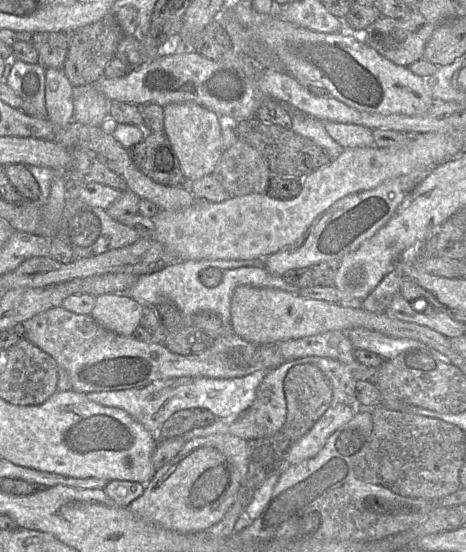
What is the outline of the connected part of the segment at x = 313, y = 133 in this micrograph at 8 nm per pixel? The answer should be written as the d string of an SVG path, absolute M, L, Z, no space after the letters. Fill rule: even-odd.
M290 110L292 118L291 130L306 137L325 148L332 160L336 159L345 148L333 140L325 129L325 123L301 111Z

